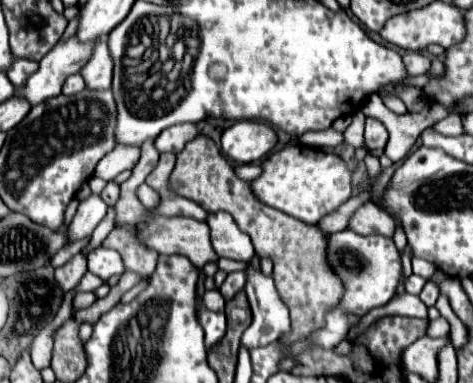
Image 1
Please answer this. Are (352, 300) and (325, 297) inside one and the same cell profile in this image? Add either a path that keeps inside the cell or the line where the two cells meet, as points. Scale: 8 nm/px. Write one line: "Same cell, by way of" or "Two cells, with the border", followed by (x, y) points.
Two cells, with the border (324, 325), (324, 317), (327, 310), (337, 305), (343, 297), (342, 282), (332, 271)

